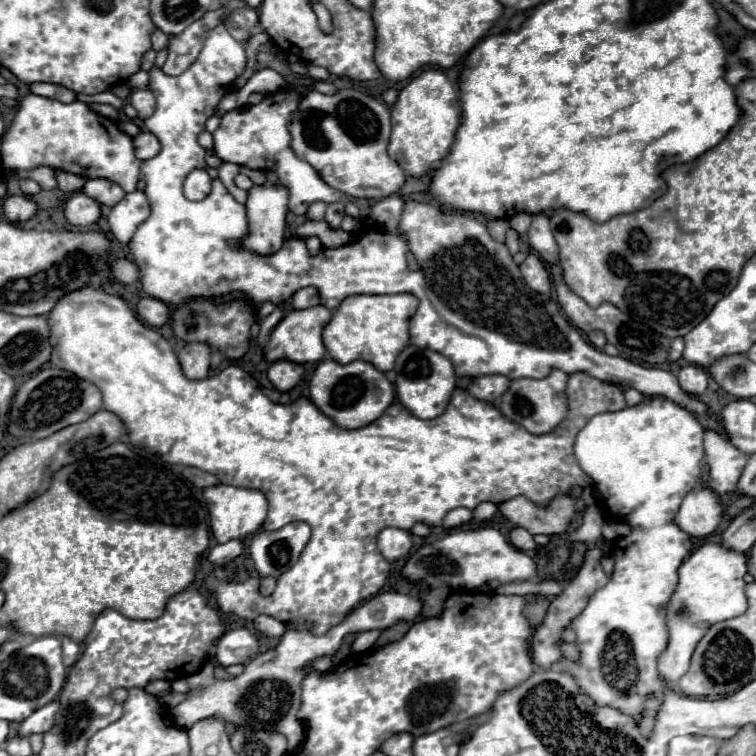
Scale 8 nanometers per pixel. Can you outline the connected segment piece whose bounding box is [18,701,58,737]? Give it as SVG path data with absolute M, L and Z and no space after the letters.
M52 701L40 709L36 709L28 719L24 719L18 727L18 733L22 737L30 737L34 733L46 733L50 727L54 727L54 715L58 711L58 701Z

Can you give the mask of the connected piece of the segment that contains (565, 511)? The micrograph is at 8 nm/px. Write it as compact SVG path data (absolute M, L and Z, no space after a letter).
M518 495L498 505L500 513L514 525L526 527L532 535L542 531L566 531L576 511L574 495L556 495L546 507Z

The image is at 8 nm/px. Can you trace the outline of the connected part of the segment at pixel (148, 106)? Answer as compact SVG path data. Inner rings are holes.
M134 89L128 101L138 111L140 119L146 119L154 113L154 93L150 89Z

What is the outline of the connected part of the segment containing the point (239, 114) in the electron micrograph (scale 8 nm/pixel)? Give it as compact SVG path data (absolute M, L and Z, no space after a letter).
M282 89L276 91L268 97L264 97L260 103L244 107L244 109L232 109L222 115L220 127L212 133L214 135L214 153L228 163L238 163L250 169L260 169L260 171L276 171L278 175L278 185L288 187L290 191L290 203L288 209L296 215L304 215L308 207L314 201L324 201L324 203L334 203L340 201L342 193L326 185L320 175L310 167L310 163L298 159L290 151L290 133L288 133L288 123L290 123L290 111L298 107L298 99L302 95L296 93L294 89Z

